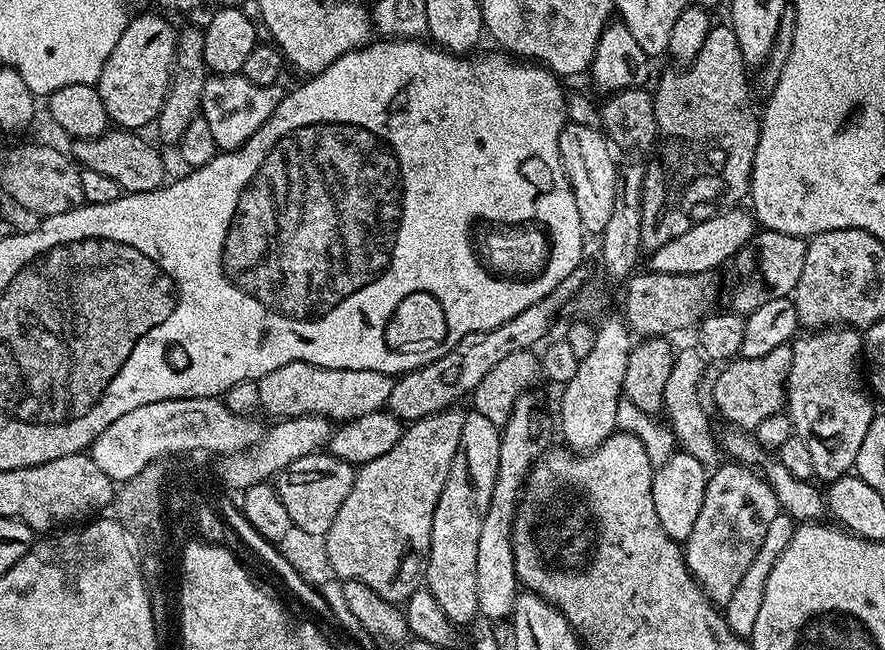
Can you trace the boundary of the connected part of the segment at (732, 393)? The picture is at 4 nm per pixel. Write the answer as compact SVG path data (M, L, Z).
M788 344L778 346L778 350L770 350L770 354L762 354L762 358L745 360L737 358L725 363L724 368L716 376L710 388L710 400L728 419L733 428L755 430L758 422L770 418L770 414L781 411L785 407L785 388L791 370L792 348Z

